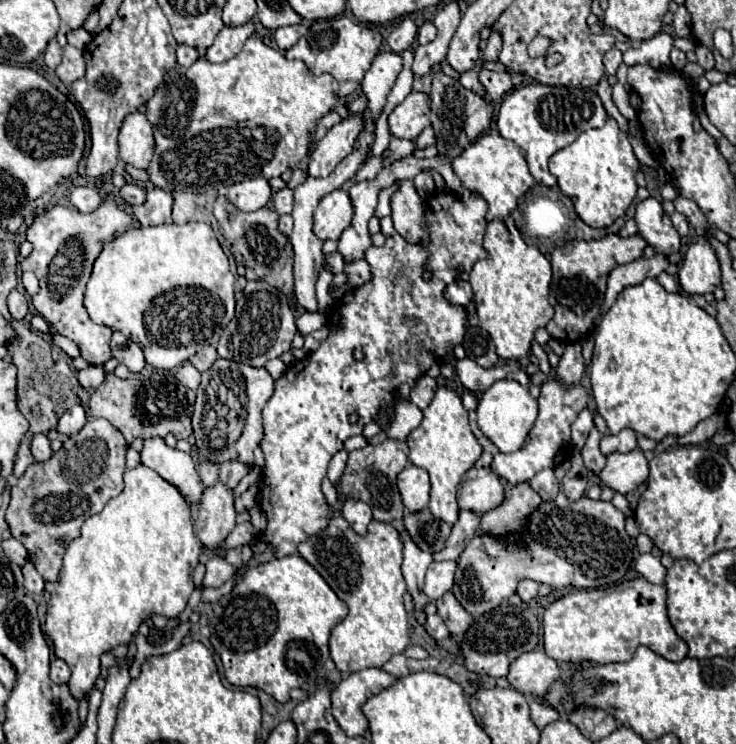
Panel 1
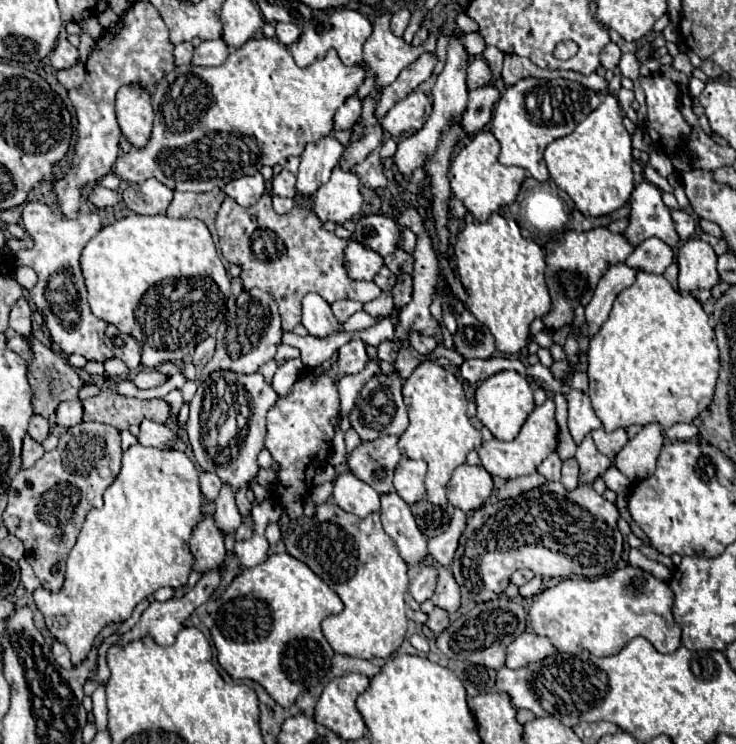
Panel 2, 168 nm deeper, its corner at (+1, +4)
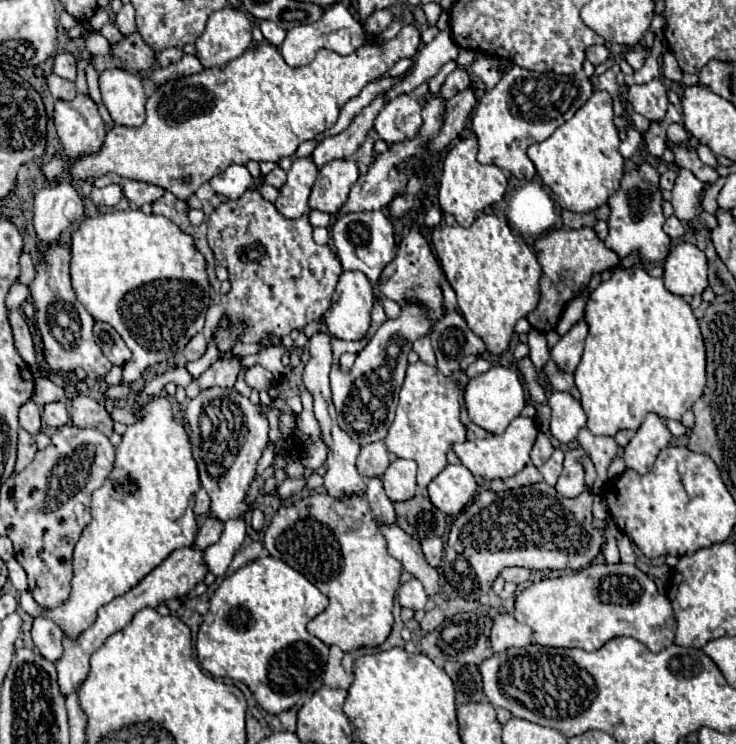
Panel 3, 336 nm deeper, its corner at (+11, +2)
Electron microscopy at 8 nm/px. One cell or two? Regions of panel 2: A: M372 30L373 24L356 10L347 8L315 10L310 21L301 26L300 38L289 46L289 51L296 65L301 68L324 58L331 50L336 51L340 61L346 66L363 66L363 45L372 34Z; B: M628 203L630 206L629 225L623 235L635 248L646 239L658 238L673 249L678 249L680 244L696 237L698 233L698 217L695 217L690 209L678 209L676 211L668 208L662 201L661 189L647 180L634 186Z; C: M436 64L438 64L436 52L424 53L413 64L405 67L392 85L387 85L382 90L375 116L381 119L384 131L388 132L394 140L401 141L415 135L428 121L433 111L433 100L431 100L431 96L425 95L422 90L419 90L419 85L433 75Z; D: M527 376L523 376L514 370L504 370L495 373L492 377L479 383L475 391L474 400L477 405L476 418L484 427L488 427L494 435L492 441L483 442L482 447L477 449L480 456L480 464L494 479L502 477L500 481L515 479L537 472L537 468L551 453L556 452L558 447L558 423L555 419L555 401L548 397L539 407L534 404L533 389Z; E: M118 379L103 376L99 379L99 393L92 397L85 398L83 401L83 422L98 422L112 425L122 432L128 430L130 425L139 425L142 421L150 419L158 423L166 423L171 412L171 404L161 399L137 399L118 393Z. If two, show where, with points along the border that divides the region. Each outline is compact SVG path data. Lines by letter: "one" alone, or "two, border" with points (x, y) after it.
A: one
B: two, border (671, 210), (670, 215), (674, 228), (682, 242)
C: two, border (418, 88), (415, 88), (398, 100), (380, 118)
D: two, border (535, 406), (512, 440), (504, 441), (494, 438)
E: one

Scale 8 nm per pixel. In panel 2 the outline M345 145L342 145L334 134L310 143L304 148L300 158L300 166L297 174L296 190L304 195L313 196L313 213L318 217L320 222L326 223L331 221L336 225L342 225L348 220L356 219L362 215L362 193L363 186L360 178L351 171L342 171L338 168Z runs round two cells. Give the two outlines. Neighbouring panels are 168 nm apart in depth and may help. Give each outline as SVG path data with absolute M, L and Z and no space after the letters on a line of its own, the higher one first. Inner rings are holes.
M334 134L310 143L300 158L296 190L304 195L315 195L318 188L330 180L332 170L340 161L345 145Z
M334 168L330 180L313 195L313 213L320 222L331 221L336 225L342 225L348 220L356 219L362 215L363 186L360 178L351 171L342 171Z

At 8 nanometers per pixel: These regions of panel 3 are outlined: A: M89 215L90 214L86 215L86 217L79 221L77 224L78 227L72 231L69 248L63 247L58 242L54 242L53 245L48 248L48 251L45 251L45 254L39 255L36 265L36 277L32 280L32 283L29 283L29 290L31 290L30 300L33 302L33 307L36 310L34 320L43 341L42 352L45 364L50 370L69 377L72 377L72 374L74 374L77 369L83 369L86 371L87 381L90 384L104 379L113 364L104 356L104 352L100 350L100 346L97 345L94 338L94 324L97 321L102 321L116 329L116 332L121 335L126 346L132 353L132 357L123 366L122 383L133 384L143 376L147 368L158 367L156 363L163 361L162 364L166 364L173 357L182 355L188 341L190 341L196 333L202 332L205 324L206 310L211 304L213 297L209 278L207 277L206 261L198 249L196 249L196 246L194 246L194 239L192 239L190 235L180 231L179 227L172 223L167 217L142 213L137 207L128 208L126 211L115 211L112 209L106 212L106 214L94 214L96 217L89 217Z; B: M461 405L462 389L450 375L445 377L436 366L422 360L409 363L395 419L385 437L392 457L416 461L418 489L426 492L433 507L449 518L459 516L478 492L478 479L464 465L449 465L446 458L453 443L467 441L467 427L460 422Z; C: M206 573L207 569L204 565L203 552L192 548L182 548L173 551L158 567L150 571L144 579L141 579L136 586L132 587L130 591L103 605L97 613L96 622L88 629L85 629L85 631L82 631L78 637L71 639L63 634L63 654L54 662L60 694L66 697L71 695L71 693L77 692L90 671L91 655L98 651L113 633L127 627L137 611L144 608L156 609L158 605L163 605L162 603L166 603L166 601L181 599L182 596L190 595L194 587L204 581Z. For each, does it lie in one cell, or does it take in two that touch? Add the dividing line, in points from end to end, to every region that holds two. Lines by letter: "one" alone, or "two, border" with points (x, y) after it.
A: two, border (69, 247), (68, 271), (71, 286), (77, 300), (95, 321)
B: two, border (447, 463), (427, 484), (425, 491)
C: one

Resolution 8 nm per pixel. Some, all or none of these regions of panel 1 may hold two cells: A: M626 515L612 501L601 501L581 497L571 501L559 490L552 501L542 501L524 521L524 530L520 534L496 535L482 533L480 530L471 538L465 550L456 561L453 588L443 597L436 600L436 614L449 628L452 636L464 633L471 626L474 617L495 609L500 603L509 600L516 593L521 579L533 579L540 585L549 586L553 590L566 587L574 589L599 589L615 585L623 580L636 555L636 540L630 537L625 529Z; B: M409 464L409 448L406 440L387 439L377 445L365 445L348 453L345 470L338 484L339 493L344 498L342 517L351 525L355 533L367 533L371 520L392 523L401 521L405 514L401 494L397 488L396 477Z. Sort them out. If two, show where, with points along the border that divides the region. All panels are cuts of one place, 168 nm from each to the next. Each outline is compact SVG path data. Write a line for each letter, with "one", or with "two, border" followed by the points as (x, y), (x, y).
A: two, border (452, 590), (458, 602), (473, 617)
B: two, border (344, 498), (354, 497), (365, 501), (371, 507), (374, 517)

